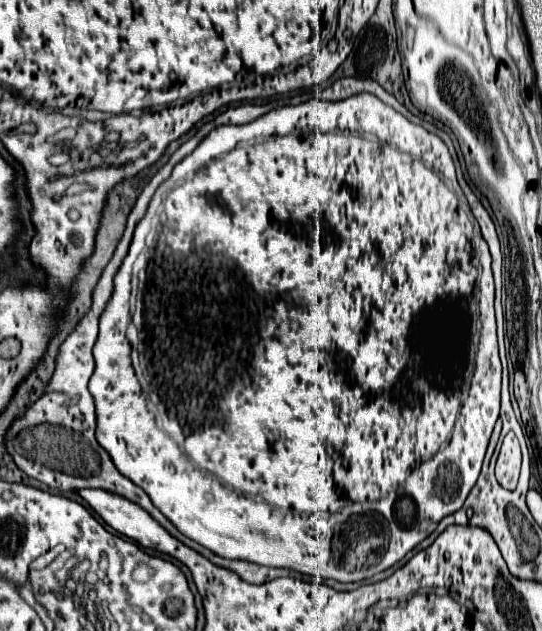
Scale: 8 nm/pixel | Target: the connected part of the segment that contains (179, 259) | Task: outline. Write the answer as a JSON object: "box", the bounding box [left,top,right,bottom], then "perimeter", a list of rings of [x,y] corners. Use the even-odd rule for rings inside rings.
{"box":[89,93,502,583],"perimeter":[[[361,93],[361,95],[353,95],[349,99],[343,99],[343,101],[321,101],[321,99],[313,99],[313,101],[307,101],[307,103],[301,103],[301,105],[295,105],[295,107],[281,107],[281,109],[273,109],[271,113],[259,117],[257,121],[253,123],[247,123],[247,125],[241,125],[241,127],[233,127],[233,125],[223,125],[223,127],[217,127],[213,133],[209,133],[201,143],[199,147],[185,157],[185,161],[178,163],[170,177],[161,184],[161,187],[157,189],[155,197],[151,199],[149,203],[149,209],[147,209],[143,219],[137,224],[133,238],[131,241],[131,247],[129,247],[127,257],[115,277],[115,291],[113,291],[113,297],[107,305],[107,309],[103,311],[101,315],[101,321],[99,321],[99,339],[93,347],[93,355],[95,355],[95,373],[91,375],[91,381],[89,381],[89,391],[95,399],[95,407],[97,407],[97,441],[103,449],[109,451],[115,467],[125,475],[129,477],[135,485],[139,485],[153,501],[153,505],[183,533],[187,535],[189,539],[197,541],[199,545],[207,547],[209,551],[213,551],[215,555],[219,557],[225,557],[225,559],[245,559],[245,561],[251,561],[251,563],[259,563],[259,565],[267,565],[267,567],[285,567],[285,569],[293,569],[293,571],[299,571],[299,573],[305,573],[305,575],[313,575],[313,577],[321,577],[321,579],[335,579],[335,581],[341,581],[341,583],[349,583],[349,581],[363,581],[367,577],[373,577],[375,573],[381,573],[389,567],[393,567],[397,561],[401,561],[405,557],[407,551],[411,551],[415,545],[419,545],[425,537],[429,537],[435,527],[439,525],[439,521],[451,513],[455,513],[457,509],[461,509],[461,505],[465,503],[471,487],[475,485],[477,477],[479,477],[479,471],[481,471],[481,463],[483,463],[483,457],[485,457],[485,451],[487,451],[487,443],[489,443],[489,437],[491,437],[491,431],[493,431],[493,425],[497,421],[500,413],[500,396],[501,396],[501,382],[502,382],[502,364],[499,357],[499,351],[497,351],[497,326],[495,315],[481,315],[481,295],[483,295],[483,289],[479,287],[479,275],[481,275],[481,253],[485,251],[485,257],[489,255],[491,257],[487,243],[484,241],[479,224],[473,216],[467,199],[458,183],[456,176],[456,169],[454,167],[454,162],[451,161],[451,155],[449,155],[449,149],[447,145],[433,133],[429,133],[427,129],[423,129],[421,125],[415,125],[411,123],[409,119],[405,119],[401,113],[397,113],[393,107],[381,103],[381,99],[377,99],[375,95],[369,95],[369,93]],[[165,201],[163,205],[163,213],[161,213],[161,221],[159,221],[159,215],[157,211],[161,209],[161,203]],[[146,246],[149,248],[147,251],[147,263],[145,263],[145,269],[143,269],[143,277],[141,277],[141,319],[143,317],[153,317],[153,303],[157,303],[159,299],[159,331],[141,331],[139,329],[139,357],[141,357],[141,349],[143,351],[143,357],[141,357],[141,365],[145,365],[143,369],[143,375],[145,379],[157,387],[157,395],[149,397],[147,391],[141,391],[141,385],[135,377],[135,371],[133,371],[133,365],[131,365],[131,345],[129,345],[129,339],[125,337],[125,331],[127,331],[127,325],[131,323],[131,313],[129,313],[129,291],[131,291],[131,267],[137,259],[137,255],[141,253],[141,247]],[[171,351],[191,351],[191,355],[173,355]],[[249,357],[253,357],[253,361],[257,361],[257,369],[255,371],[247,371],[247,365],[249,365]],[[147,401],[151,403],[160,403],[160,407],[155,407],[152,409],[147,407]],[[413,471],[419,471],[421,473],[421,481],[411,481],[411,475]],[[353,513],[361,513],[361,527],[363,527],[363,539],[361,539],[361,529],[357,529],[353,533],[353,529],[345,529],[345,527],[339,527],[339,531],[335,529],[337,525],[343,525]],[[391,543],[391,559],[383,559],[383,555],[387,553],[387,547]]]}

